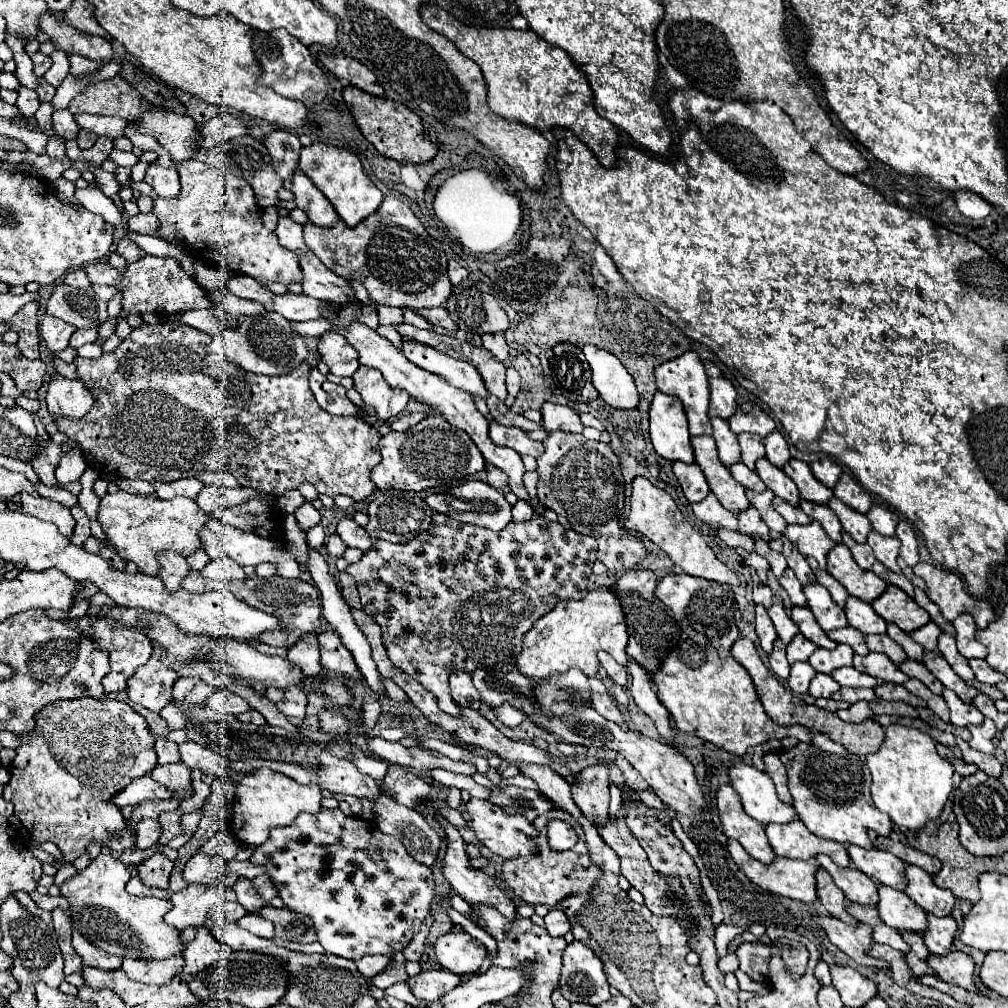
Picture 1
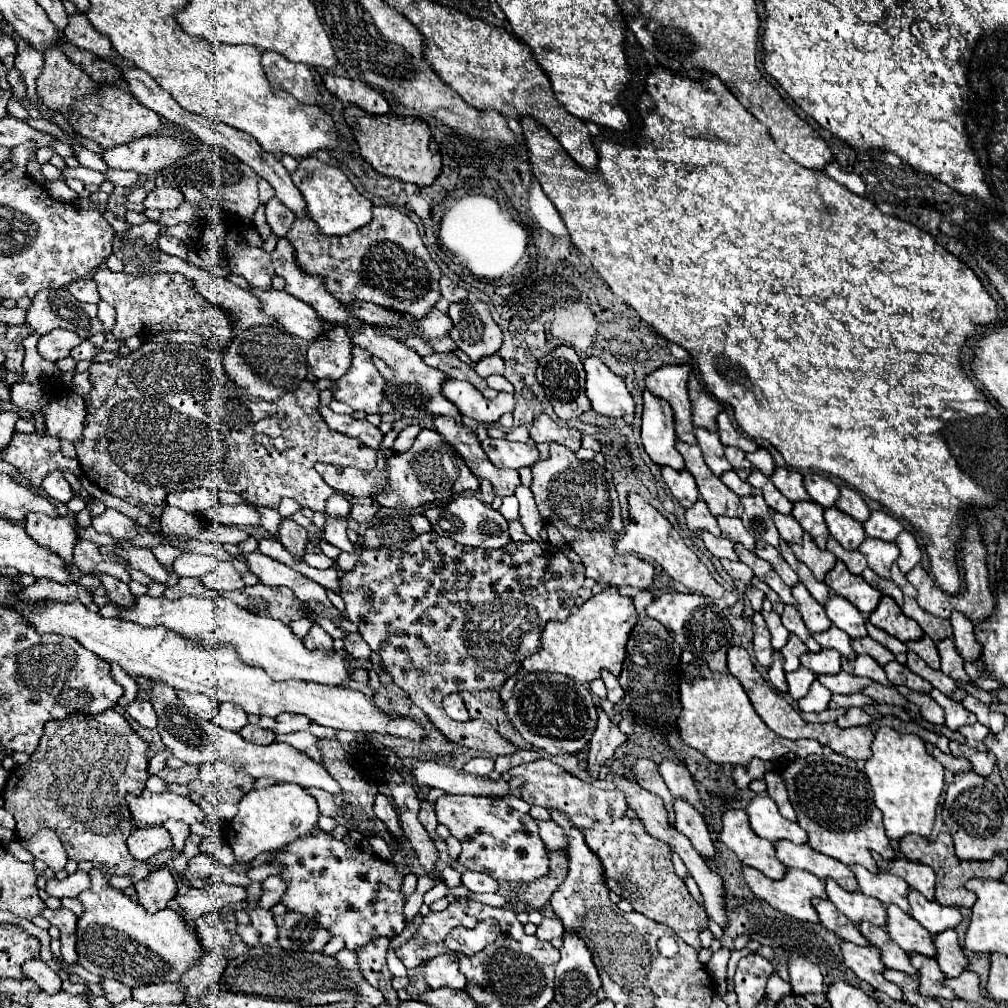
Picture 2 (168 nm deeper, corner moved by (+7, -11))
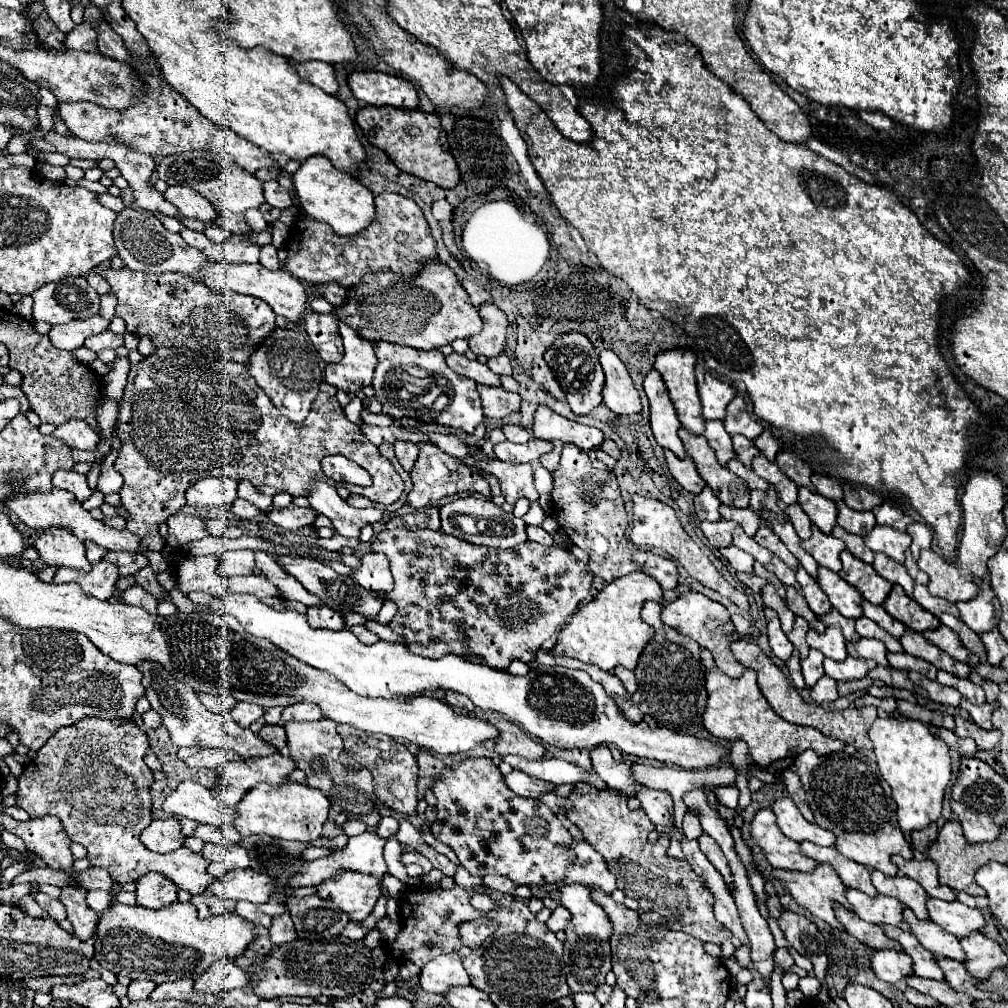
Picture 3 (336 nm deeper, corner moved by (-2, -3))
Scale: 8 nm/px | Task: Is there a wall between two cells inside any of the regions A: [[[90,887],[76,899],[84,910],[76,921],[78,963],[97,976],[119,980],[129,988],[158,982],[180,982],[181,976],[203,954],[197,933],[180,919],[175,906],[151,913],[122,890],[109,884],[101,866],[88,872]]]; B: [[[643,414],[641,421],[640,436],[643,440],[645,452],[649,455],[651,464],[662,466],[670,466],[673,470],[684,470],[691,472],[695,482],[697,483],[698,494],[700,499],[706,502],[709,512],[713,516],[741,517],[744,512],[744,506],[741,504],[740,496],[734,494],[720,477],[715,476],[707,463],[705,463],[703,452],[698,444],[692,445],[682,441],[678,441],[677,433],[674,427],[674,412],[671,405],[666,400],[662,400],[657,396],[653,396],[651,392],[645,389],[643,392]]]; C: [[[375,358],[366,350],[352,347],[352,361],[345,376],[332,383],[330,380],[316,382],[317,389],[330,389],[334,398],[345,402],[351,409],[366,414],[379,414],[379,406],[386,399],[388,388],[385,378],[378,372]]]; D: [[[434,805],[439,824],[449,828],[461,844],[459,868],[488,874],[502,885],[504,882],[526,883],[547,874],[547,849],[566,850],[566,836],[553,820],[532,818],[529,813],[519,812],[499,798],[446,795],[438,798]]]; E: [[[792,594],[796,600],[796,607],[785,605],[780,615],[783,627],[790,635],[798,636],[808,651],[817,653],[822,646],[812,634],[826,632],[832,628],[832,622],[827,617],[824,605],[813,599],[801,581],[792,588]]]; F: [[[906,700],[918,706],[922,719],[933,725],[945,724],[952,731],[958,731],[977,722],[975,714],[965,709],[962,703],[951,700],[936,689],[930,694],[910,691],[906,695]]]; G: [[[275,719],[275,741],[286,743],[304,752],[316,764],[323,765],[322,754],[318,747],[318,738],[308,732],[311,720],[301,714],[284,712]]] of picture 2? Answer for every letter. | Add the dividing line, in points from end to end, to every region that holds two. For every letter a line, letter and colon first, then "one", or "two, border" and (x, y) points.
A: one
B: two, border (678, 441), (675, 447), (683, 458), (685, 468)
C: one
D: two, border (532, 818), (539, 838), (544, 843), (546, 849)
E: two, border (796, 607), (804, 625), (812, 633)
F: two, border (930, 694), (930, 697), (943, 710), (944, 723)
G: two, border (307, 731), (297, 730), (276, 735)

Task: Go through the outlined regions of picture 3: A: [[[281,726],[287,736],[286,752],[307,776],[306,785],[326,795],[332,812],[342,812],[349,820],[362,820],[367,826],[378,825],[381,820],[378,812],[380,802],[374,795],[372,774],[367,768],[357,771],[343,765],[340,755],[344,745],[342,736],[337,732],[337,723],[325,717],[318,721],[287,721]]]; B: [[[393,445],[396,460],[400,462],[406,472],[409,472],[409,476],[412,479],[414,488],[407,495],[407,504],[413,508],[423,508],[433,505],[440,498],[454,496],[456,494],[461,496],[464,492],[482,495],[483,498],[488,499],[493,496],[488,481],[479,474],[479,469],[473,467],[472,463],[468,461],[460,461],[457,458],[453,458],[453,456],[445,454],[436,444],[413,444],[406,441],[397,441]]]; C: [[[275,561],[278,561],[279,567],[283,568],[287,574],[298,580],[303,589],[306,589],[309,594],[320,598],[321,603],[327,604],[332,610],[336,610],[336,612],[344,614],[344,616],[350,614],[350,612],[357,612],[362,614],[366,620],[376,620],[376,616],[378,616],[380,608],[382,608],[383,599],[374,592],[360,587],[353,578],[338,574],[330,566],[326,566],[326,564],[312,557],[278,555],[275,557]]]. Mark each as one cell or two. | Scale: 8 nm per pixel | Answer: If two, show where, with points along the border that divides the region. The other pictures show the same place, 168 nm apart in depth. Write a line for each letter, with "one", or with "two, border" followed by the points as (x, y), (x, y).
A: one
B: two, border (417, 444), (417, 457), (409, 473)
C: one

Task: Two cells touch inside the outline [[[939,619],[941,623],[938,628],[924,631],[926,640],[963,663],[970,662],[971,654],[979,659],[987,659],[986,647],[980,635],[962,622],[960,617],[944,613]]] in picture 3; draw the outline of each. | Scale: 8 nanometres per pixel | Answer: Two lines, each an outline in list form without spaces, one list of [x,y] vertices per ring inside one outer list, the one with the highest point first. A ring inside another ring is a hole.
[[[944,613],[939,616],[939,619],[942,624],[945,624],[958,634],[962,645],[965,646],[971,654],[978,656],[979,659],[987,659],[986,647],[982,643],[980,635],[962,622],[960,617]]]
[[[940,623],[938,628],[924,631],[923,636],[926,640],[930,641],[931,644],[935,644],[936,647],[947,652],[947,654],[955,660],[963,663],[970,662],[971,653],[962,645],[958,634],[945,624]]]

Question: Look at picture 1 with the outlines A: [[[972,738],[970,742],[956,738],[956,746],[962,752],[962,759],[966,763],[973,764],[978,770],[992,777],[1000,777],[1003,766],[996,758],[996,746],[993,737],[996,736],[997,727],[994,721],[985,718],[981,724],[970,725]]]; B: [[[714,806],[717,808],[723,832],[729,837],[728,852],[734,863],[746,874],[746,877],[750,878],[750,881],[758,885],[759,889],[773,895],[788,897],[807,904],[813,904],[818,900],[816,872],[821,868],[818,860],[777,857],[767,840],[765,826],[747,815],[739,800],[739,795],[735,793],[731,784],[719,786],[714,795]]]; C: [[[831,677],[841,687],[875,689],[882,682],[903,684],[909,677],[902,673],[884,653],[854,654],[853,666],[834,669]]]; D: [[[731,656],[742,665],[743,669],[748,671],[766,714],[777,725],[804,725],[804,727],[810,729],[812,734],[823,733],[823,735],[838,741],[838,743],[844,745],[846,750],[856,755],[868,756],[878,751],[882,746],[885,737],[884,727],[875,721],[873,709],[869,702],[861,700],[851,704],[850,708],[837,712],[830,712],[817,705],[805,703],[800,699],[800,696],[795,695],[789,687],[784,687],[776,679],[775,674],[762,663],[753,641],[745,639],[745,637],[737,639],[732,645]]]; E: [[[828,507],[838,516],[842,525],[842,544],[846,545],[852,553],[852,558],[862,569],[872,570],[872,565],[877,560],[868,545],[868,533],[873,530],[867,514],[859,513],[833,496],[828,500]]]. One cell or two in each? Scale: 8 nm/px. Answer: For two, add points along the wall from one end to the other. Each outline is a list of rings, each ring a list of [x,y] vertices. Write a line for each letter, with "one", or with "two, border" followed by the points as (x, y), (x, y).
A: two, border (968, 743), (979, 751), (993, 755)
B: two, border (729, 839), (733, 838), (751, 856), (764, 863), (772, 861), (776, 856)
C: two, border (853, 665), (856, 669), (876, 676), (883, 681)
D: two, border (837, 712), (841, 718), (848, 722), (861, 722), (868, 717), (873, 717)
E: two, border (843, 530), (857, 542), (866, 542)

